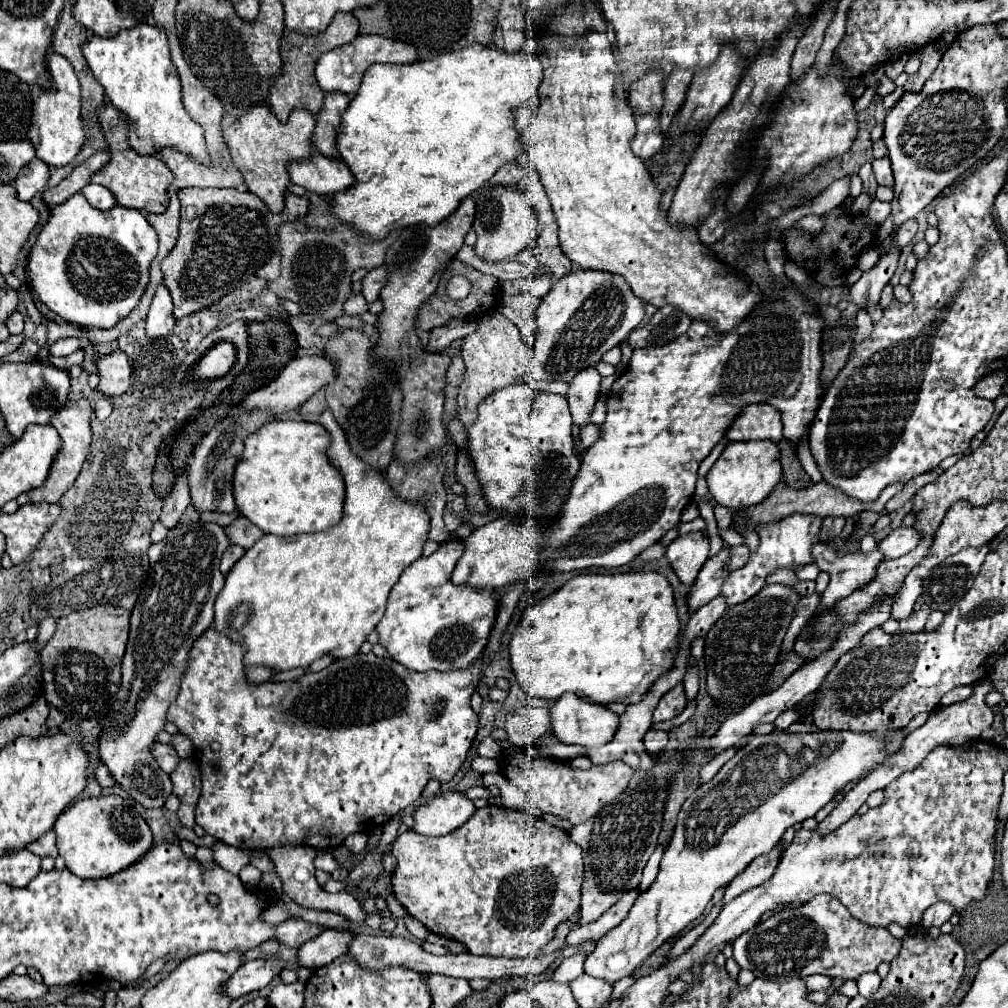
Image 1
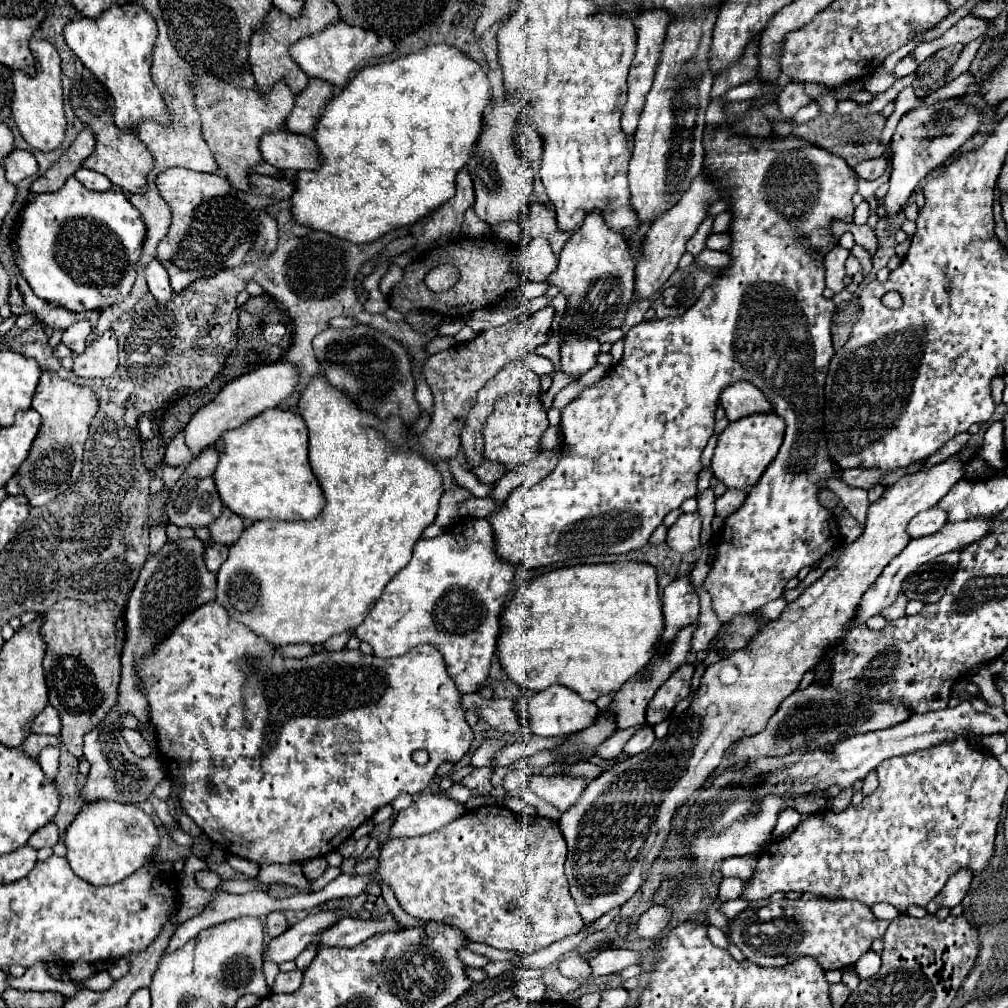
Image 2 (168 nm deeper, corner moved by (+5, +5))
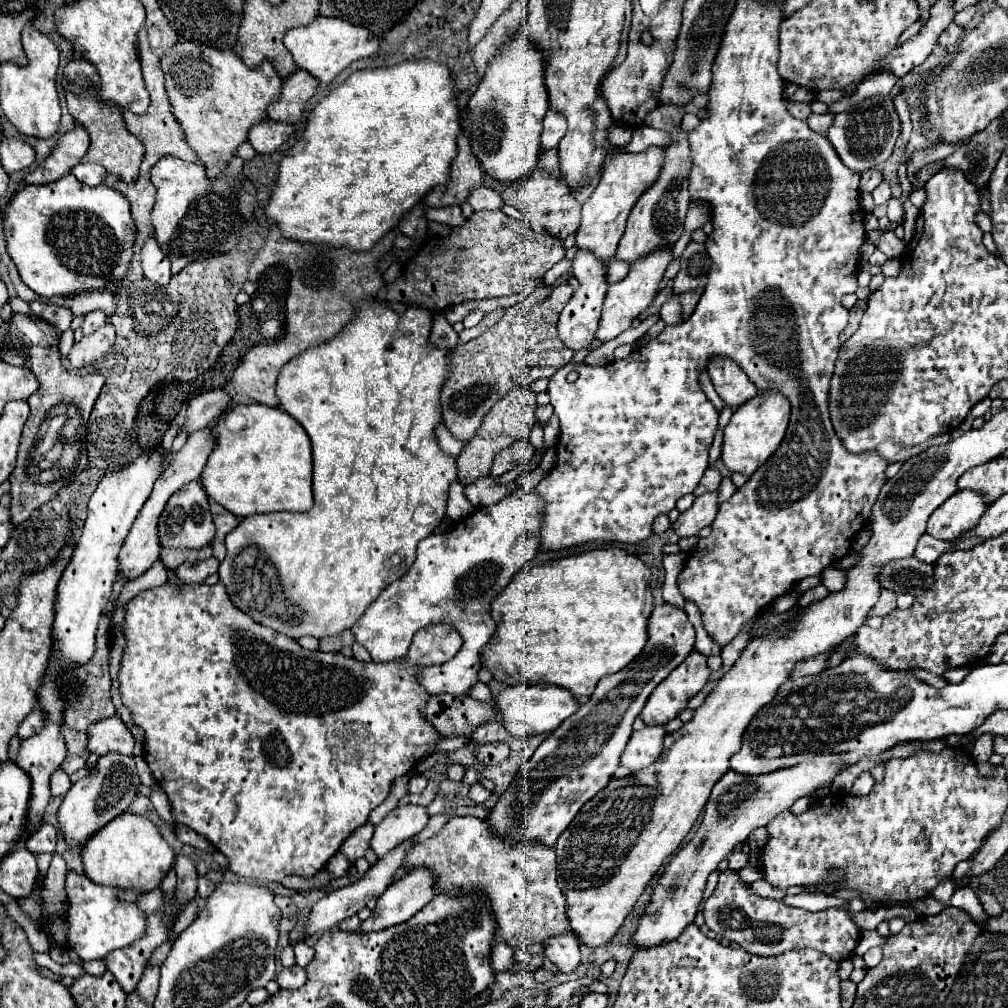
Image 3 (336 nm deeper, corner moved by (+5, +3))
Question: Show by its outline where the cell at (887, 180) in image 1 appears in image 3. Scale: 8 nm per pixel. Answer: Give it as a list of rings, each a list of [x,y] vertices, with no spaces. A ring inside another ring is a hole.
[[[868,170],[860,178],[860,190],[862,192],[872,192],[880,182],[882,182],[882,172],[880,170]]]

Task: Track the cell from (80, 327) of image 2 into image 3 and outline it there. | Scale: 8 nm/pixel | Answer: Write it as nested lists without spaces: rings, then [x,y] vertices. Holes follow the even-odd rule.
[[[92,310],[92,312],[86,314],[86,320],[84,320],[84,324],[82,324],[82,330],[84,330],[84,334],[90,334],[90,332],[94,332],[96,328],[104,326],[106,322],[108,322],[108,316],[104,314],[104,310]]]

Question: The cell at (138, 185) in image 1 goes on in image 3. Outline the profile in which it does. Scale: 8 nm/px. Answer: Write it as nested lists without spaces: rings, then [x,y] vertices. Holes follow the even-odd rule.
[[[74,58],[66,64],[62,74],[62,88],[66,92],[66,106],[68,112],[80,122],[86,132],[90,134],[90,150],[82,158],[82,162],[94,162],[104,166],[108,172],[116,174],[124,182],[134,182],[138,178],[138,168],[144,158],[142,142],[126,130],[122,112],[118,106],[112,106],[102,98],[100,90],[100,76],[96,68],[86,58]]]

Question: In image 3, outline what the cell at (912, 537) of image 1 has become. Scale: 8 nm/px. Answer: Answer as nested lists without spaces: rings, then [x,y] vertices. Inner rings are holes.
[[[958,490],[948,498],[948,502],[944,502],[944,506],[940,506],[940,510],[934,510],[926,534],[940,540],[956,540],[976,526],[986,508],[988,502],[978,492]]]

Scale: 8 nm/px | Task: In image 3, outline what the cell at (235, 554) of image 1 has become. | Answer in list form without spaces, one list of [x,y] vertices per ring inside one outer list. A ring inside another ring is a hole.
[[[208,558],[204,562],[194,562],[194,564],[186,562],[186,564],[180,564],[174,570],[174,576],[182,584],[200,584],[206,576],[214,574],[216,570],[218,570],[218,560],[216,558]]]

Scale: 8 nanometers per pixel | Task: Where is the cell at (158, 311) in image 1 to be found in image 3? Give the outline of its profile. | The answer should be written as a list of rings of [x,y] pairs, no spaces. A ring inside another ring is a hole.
[[[148,238],[146,244],[142,246],[142,268],[144,268],[144,276],[150,278],[152,282],[156,284],[162,284],[162,286],[168,286],[170,282],[170,262],[168,258],[164,256],[162,248],[158,246],[156,238]]]

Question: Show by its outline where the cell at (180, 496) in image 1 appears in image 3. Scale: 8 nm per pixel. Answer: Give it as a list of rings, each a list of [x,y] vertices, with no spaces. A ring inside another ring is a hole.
[[[208,390],[190,400],[188,406],[188,416],[184,420],[184,430],[186,432],[196,432],[208,426],[208,422],[216,420],[218,414],[232,404],[232,394],[226,390]]]

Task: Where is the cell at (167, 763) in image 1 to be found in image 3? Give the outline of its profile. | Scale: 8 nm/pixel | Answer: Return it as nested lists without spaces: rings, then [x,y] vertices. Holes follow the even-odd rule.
[[[116,716],[104,718],[100,722],[94,722],[88,726],[88,750],[104,756],[108,752],[118,752],[118,754],[132,754],[132,734],[124,726],[124,722]]]

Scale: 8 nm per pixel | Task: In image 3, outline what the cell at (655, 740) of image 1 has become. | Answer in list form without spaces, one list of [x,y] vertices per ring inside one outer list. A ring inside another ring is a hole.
[[[644,726],[642,730],[634,732],[628,740],[620,764],[632,770],[642,770],[650,766],[662,754],[664,736],[664,726]]]

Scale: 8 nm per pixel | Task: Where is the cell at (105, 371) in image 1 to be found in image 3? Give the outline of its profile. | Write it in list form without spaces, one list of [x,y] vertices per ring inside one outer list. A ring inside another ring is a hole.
[[[104,324],[100,330],[94,330],[88,336],[82,336],[80,342],[76,342],[68,354],[68,360],[74,370],[88,366],[94,360],[100,360],[112,350],[114,346],[114,326]]]

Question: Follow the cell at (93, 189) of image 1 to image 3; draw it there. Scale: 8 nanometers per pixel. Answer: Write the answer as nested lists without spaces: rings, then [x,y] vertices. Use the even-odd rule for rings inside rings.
[[[76,164],[72,168],[72,174],[82,182],[82,184],[88,184],[88,186],[100,186],[104,184],[106,180],[106,170],[104,166],[100,164]]]

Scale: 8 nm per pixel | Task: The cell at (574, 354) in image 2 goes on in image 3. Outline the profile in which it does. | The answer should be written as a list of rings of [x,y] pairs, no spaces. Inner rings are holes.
[[[578,250],[574,260],[572,260],[572,272],[574,272],[576,280],[580,282],[580,288],[574,292],[574,296],[570,298],[570,302],[562,310],[560,320],[558,320],[558,332],[560,332],[562,342],[576,352],[584,350],[594,340],[594,332],[598,328],[600,310],[604,304],[606,288],[608,288],[608,284],[604,282],[606,270],[608,268],[604,266],[604,262],[600,262],[598,258],[592,258],[592,254],[588,254],[588,250]]]

